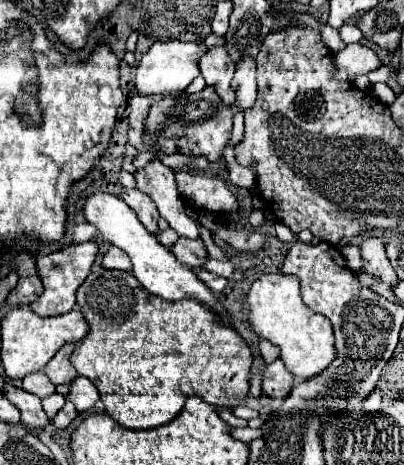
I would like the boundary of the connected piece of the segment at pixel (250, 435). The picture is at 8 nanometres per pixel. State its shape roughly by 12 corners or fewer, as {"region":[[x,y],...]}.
{"region":[[235,428],[233,436],[237,440],[249,442],[261,438],[263,430]]}

